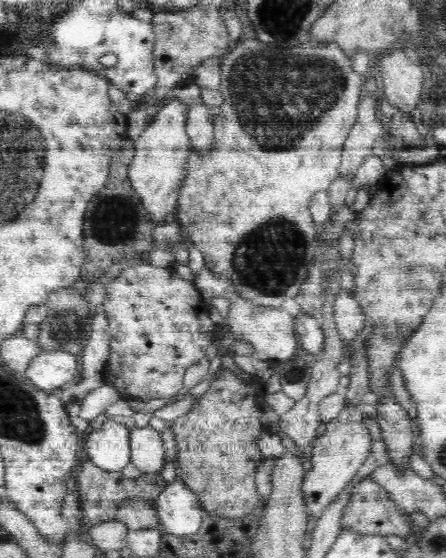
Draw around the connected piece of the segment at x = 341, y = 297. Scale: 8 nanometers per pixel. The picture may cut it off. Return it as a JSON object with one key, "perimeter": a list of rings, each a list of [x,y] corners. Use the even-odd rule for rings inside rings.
{"perimeter":[[[342,289],[337,294],[337,300],[333,304],[333,315],[339,336],[345,343],[352,341],[357,336],[357,332],[363,328],[364,314],[349,291]]]}

